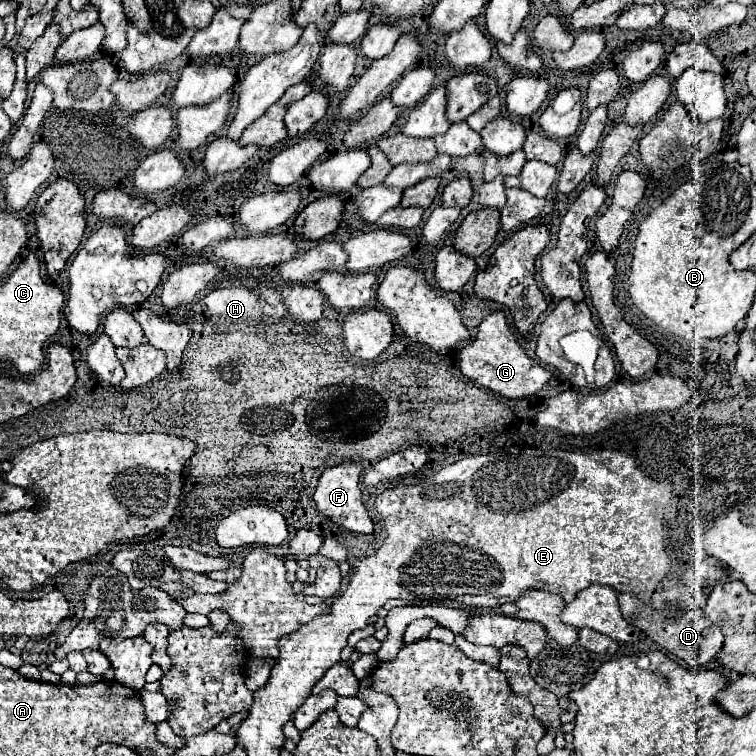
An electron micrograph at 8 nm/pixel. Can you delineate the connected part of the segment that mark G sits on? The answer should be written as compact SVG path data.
M500 311L490 313L478 327L478 337L462 347L460 351L460 371L466 379L476 385L482 385L508 399L524 399L536 395L542 385L550 379L550 371L532 361L524 349L516 343L516 337L510 333L506 319Z

